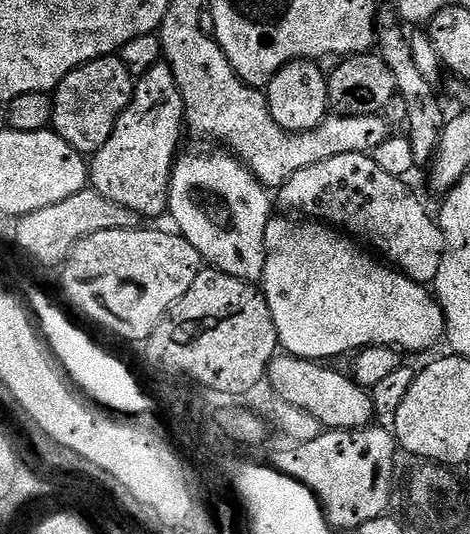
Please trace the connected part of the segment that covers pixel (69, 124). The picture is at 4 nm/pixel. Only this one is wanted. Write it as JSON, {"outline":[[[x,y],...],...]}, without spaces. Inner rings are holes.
{"outline":[[[106,55],[102,59],[93,59],[68,73],[64,81],[52,92],[54,108],[52,109],[52,130],[72,149],[90,157],[99,151],[112,137],[116,121],[134,96],[135,76],[128,73],[121,58]]]}

